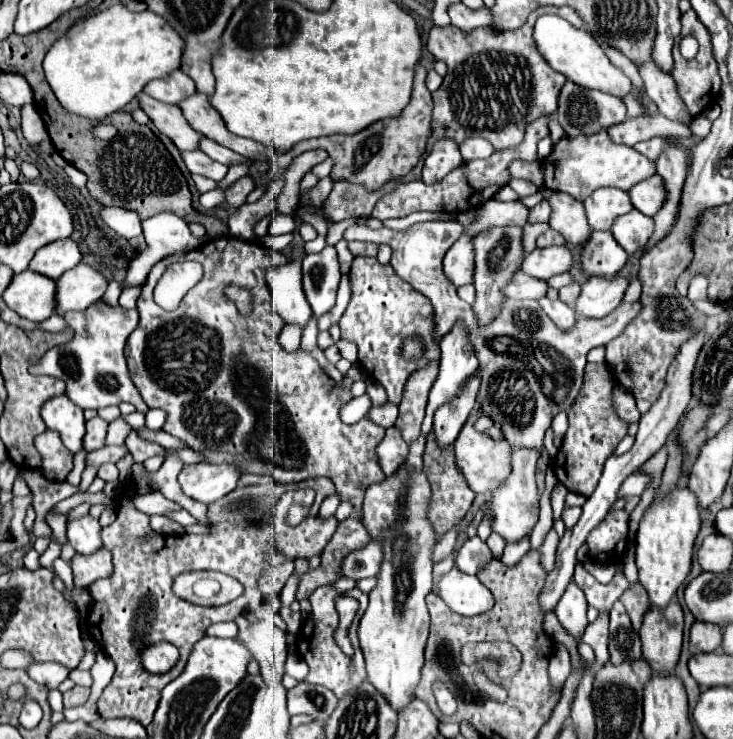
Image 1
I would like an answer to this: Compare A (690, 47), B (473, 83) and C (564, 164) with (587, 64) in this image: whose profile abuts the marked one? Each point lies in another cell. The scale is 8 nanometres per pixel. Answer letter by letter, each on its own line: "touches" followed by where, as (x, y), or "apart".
A: apart
B: touches (535, 45)
C: apart

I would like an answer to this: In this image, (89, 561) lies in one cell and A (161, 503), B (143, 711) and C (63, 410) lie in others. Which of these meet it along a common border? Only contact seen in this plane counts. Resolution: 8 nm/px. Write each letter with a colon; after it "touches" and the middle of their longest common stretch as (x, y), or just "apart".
A: apart
B: touches (112, 567)
C: apart

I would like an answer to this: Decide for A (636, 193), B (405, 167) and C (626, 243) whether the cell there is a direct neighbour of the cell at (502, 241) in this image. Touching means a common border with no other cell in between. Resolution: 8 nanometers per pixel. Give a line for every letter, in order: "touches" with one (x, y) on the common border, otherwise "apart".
A: apart
B: apart
C: apart

